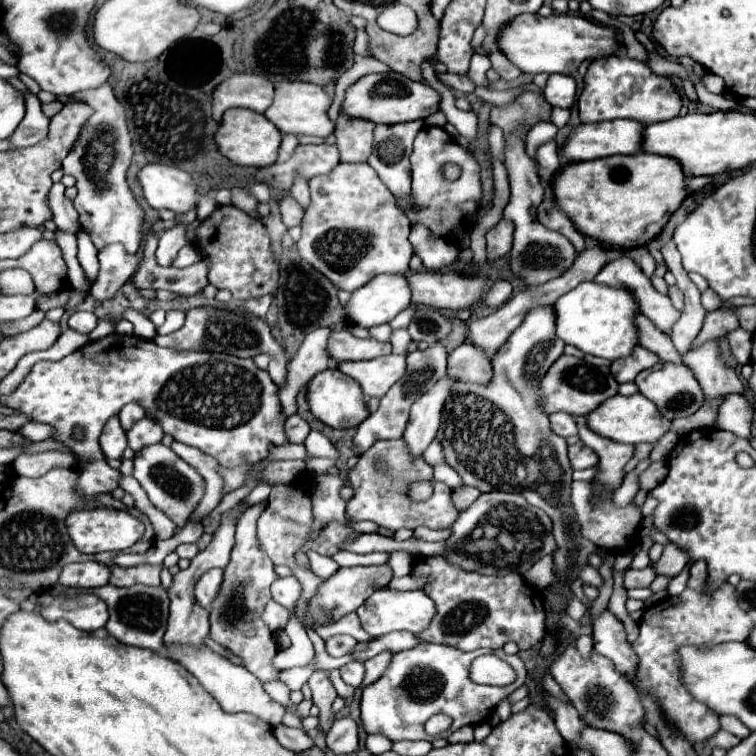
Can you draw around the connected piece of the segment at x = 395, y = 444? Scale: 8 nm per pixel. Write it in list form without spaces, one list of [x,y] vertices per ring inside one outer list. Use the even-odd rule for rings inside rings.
[[[402,438],[376,442],[364,456],[360,456],[358,464],[348,472],[348,480],[350,480],[350,486],[356,490],[354,498],[348,502],[348,516],[354,522],[372,520],[372,522],[378,522],[378,526],[388,528],[392,532],[400,528],[414,530],[418,526],[428,526],[432,530],[438,530],[451,527],[459,516],[452,503],[440,504],[440,498],[444,496],[442,482],[432,484],[434,492],[424,504],[412,502],[408,498],[408,486],[412,482],[432,480],[432,466],[428,466],[424,458],[412,458]],[[376,460],[382,460],[384,466],[376,468]]]

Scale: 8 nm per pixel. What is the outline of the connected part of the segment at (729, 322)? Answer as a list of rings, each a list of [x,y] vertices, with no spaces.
[[[722,306],[714,312],[708,312],[706,320],[704,320],[704,326],[700,330],[700,334],[696,336],[696,340],[692,342],[690,350],[694,348],[700,348],[704,342],[708,340],[718,340],[722,336],[726,336],[730,330],[734,330],[738,326],[738,318],[734,314],[734,308],[730,306]]]

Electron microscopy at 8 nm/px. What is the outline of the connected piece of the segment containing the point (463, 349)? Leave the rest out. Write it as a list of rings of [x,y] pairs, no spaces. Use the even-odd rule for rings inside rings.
[[[460,344],[454,352],[448,356],[448,374],[456,380],[468,380],[468,382],[480,382],[486,384],[492,376],[492,366],[484,350],[476,350],[474,344]]]

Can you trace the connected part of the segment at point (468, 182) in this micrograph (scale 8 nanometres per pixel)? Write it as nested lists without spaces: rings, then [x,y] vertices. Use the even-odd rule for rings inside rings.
[[[424,126],[420,134],[414,138],[414,150],[410,154],[412,162],[412,196],[408,200],[398,200],[398,206],[406,212],[412,224],[426,224],[436,236],[450,238],[452,230],[460,222],[468,222],[468,214],[472,214],[480,206],[482,188],[480,188],[480,166],[472,152],[464,150],[444,128]],[[446,162],[454,162],[462,168],[462,176],[454,182],[442,176],[442,166]]]

